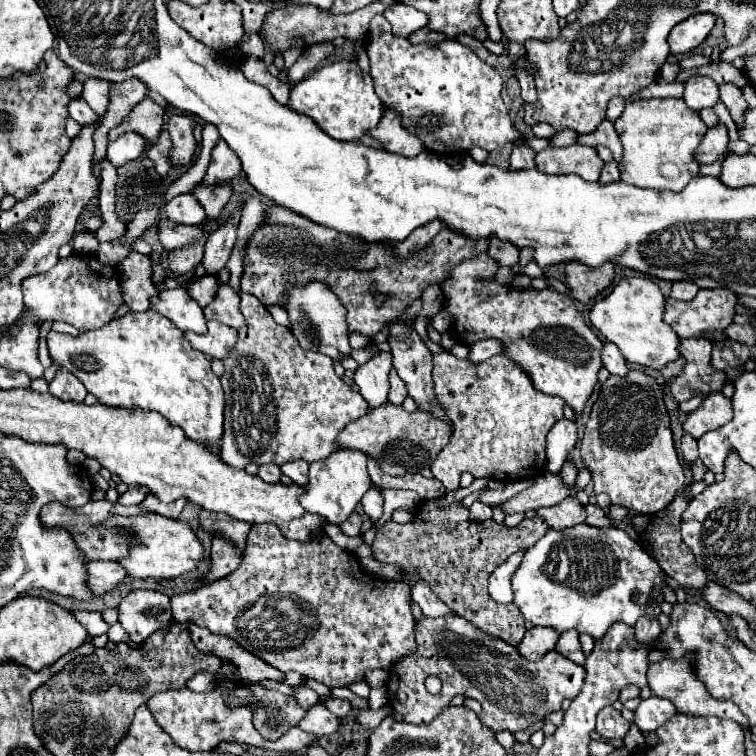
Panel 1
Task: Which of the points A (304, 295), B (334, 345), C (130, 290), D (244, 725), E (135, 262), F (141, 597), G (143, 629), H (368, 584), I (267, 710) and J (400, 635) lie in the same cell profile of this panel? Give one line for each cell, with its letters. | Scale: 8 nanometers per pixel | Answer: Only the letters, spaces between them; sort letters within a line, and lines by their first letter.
A B
C E
D
F G
H J
I

